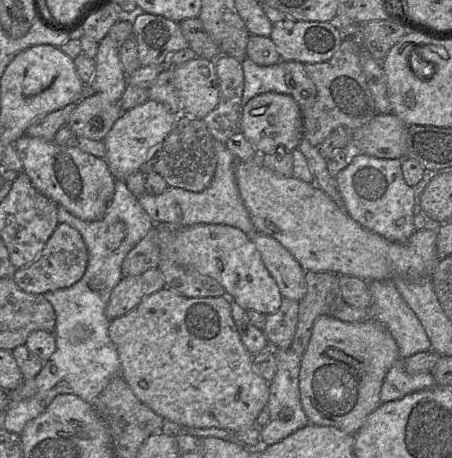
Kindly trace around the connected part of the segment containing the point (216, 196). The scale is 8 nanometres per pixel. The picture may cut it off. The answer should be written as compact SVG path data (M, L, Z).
M215 140L214 148L216 153L215 174L209 186L203 191L193 192L168 186L159 195L152 195L145 192L137 197L140 205L149 214L155 224L170 223L185 227L201 223L227 224L239 228L246 234L256 232L237 187L235 178L237 157L220 141Z

